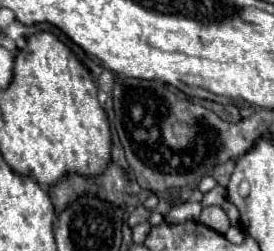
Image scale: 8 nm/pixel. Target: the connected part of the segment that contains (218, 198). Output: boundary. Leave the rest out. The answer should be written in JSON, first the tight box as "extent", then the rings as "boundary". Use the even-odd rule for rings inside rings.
{"extent":[202,186,226,206],"boundary":[[[214,186],[210,192],[204,194],[202,206],[212,206],[212,204],[222,204],[226,200],[226,188],[224,186]]]}

